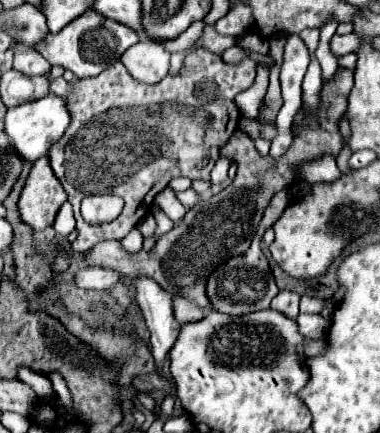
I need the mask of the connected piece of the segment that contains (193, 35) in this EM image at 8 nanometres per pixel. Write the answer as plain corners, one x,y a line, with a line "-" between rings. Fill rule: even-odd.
195,21
195,23
191,23
177,39
163,39
163,41
159,41
159,43
161,43
169,53
189,51
189,49
193,49
193,47
197,45
197,41
199,41
199,37
203,35
205,27
207,27
205,21

